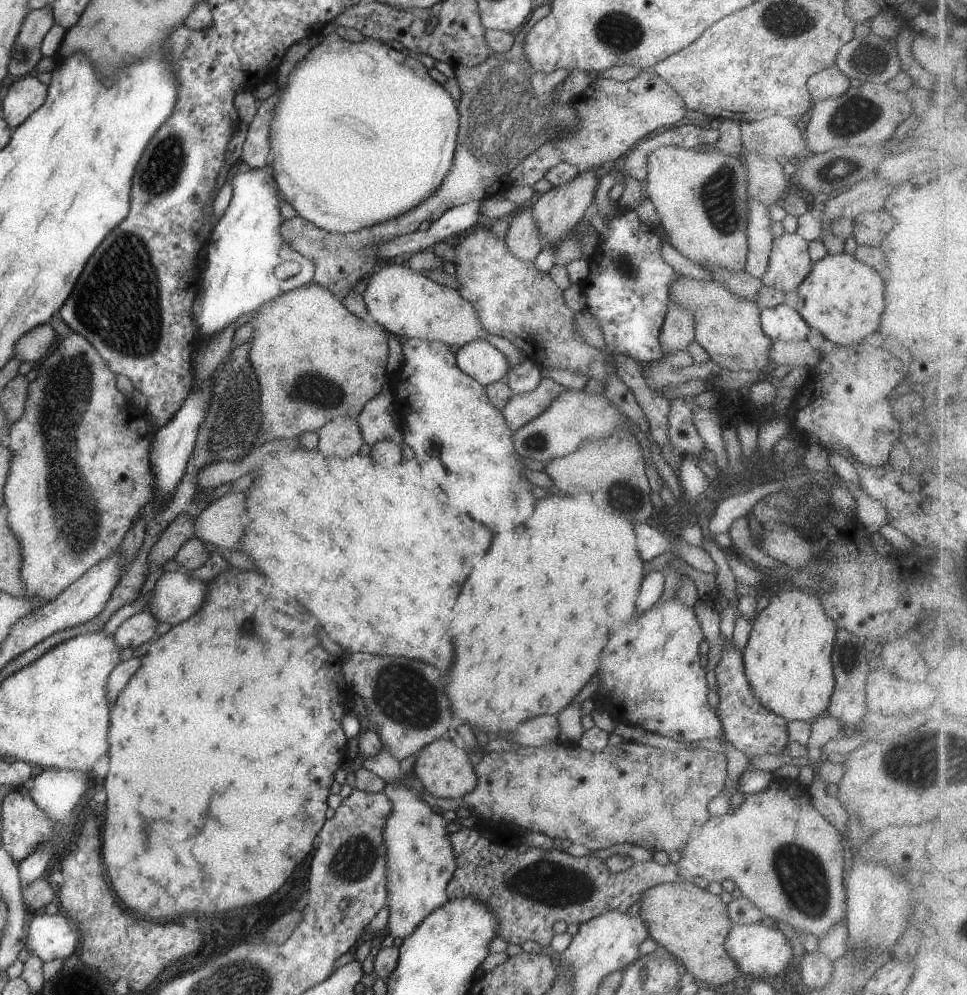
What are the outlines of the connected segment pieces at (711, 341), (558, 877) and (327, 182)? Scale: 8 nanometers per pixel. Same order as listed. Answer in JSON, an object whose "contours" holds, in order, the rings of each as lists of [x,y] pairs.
{"contours":[[[[680,275],[669,288],[669,298],[694,314],[695,340],[712,361],[728,370],[767,372],[768,351],[774,342],[761,327],[761,310],[754,301],[731,293],[714,280],[694,280]]],[[[475,822],[465,823],[457,832],[449,833],[449,839],[457,867],[447,884],[447,895],[450,899],[472,895],[484,903],[497,916],[497,936],[509,945],[532,941],[549,950],[556,921],[581,925],[606,911],[627,912],[648,889],[682,880],[676,863],[638,862],[624,872],[611,873],[604,860],[575,857],[566,850],[508,844],[500,844],[498,848],[498,844],[486,839]]],[[[337,37],[324,38],[322,42],[318,42],[314,48],[309,50],[306,58],[296,63],[292,72],[289,72],[285,86],[278,90],[279,98],[274,107],[269,130],[270,168],[279,192],[302,218],[313,222],[321,229],[348,234],[395,219],[418,206],[425,198],[430,197],[438,190],[454,160],[459,129],[459,112],[457,102],[450,97],[448,91],[440,83],[430,77],[428,70],[416,56],[405,55],[391,45],[370,37],[365,37],[359,43]]]]}

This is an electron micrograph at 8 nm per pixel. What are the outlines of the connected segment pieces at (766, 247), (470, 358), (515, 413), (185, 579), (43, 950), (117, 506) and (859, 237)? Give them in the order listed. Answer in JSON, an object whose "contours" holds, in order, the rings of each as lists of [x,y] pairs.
{"contours":[[[[749,196],[749,221],[747,222],[748,254],[745,271],[761,279],[769,265],[774,238],[770,233],[769,206],[756,202]]],[[[476,339],[459,348],[456,355],[458,368],[485,387],[507,376],[509,360],[487,339]]],[[[542,378],[534,390],[512,395],[501,410],[510,430],[518,430],[523,424],[543,413],[552,404],[553,399],[565,390],[566,386],[556,383],[553,379]]],[[[166,571],[156,581],[151,590],[151,601],[147,609],[159,620],[166,624],[177,625],[196,614],[207,597],[207,584],[199,579],[192,578],[190,572]]],[[[38,914],[28,926],[25,947],[43,962],[56,958],[68,961],[80,938],[76,923],[64,914]]],[[[72,333],[68,338],[59,338],[56,341],[54,347],[49,351],[49,354],[37,365],[38,376],[36,380],[30,383],[30,388],[27,392],[26,408],[24,409],[23,416],[19,418],[18,421],[13,422],[10,428],[7,428],[8,435],[10,436],[10,445],[7,446],[12,451],[11,465],[9,468],[8,478],[6,479],[5,487],[3,488],[3,495],[5,498],[5,505],[10,510],[10,516],[8,516],[7,521],[10,523],[11,529],[15,532],[15,535],[19,539],[19,542],[23,546],[23,568],[22,577],[24,586],[27,588],[27,594],[24,598],[30,599],[34,602],[33,598],[36,597],[41,604],[37,606],[41,607],[44,603],[54,600],[58,595],[62,594],[65,588],[68,588],[75,580],[78,580],[88,569],[91,569],[95,564],[98,564],[102,559],[108,558],[112,553],[114,553],[119,547],[124,538],[126,532],[130,526],[134,524],[137,520],[138,512],[142,510],[147,504],[152,503],[155,498],[155,476],[153,475],[151,469],[151,444],[158,430],[157,424],[146,414],[145,411],[136,411],[133,407],[132,401],[128,400],[117,387],[117,376],[110,370],[110,367],[106,364],[105,360],[101,357],[101,354],[92,346],[89,340],[86,340],[84,336],[78,333]]],[[[883,209],[860,213],[853,218],[853,236],[858,245],[880,247],[896,221],[896,218]]]]}

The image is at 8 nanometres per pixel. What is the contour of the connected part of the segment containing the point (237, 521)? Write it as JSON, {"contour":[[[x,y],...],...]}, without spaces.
{"contour":[[[228,492],[220,499],[208,504],[202,513],[195,518],[195,536],[204,543],[217,548],[239,550],[239,538],[247,525],[244,512],[244,494]]]}

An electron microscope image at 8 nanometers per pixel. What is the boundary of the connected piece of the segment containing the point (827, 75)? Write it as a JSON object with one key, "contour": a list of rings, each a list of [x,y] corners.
{"contour":[[[835,64],[813,74],[807,82],[812,102],[843,95],[851,87],[850,79]]]}

